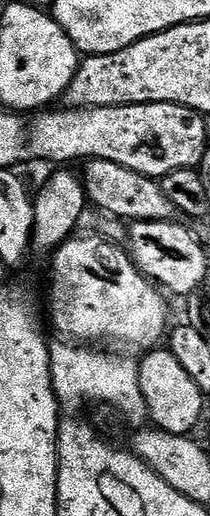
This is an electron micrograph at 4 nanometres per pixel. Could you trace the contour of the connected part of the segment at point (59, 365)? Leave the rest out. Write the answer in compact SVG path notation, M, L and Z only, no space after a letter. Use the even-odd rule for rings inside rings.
M71 341L59 342L63 343L50 344L51 380L55 386L55 396L59 398L64 408L79 407L82 403L108 403L135 423L148 418L145 397L141 393L139 365L134 358L126 359L123 356L126 354L123 353L92 349L90 346L76 345Z

